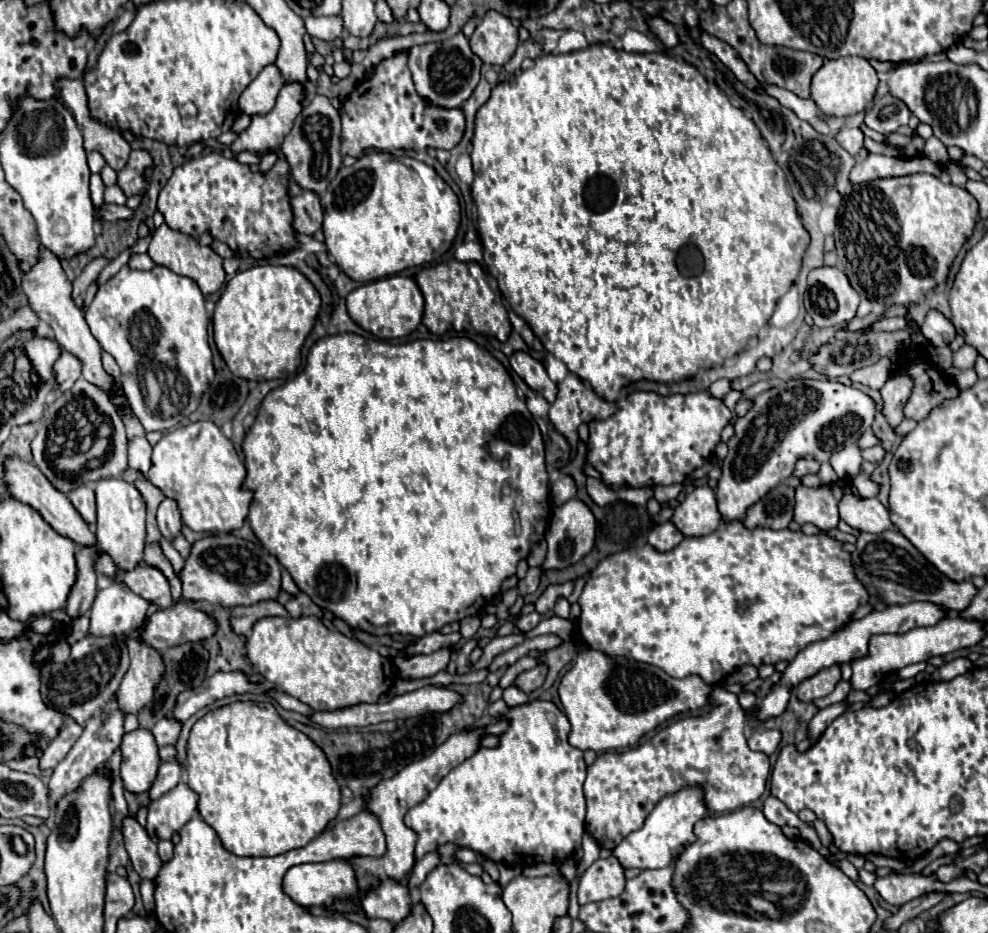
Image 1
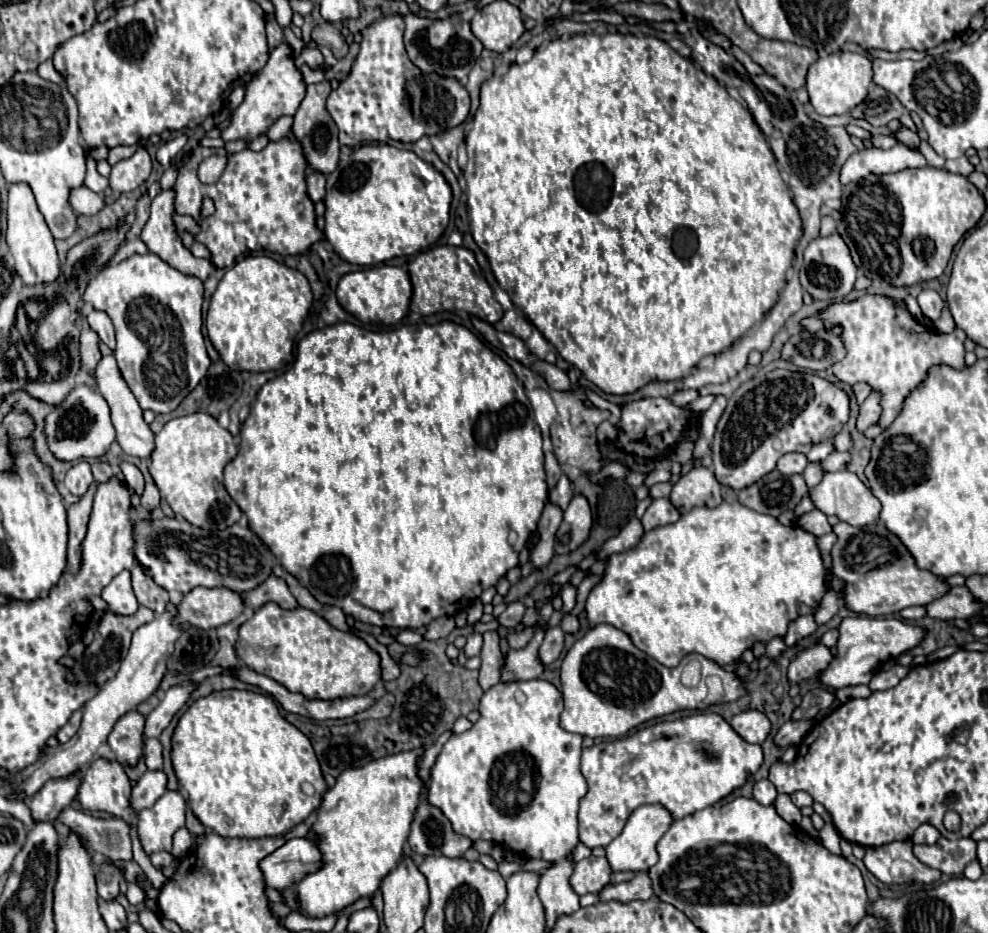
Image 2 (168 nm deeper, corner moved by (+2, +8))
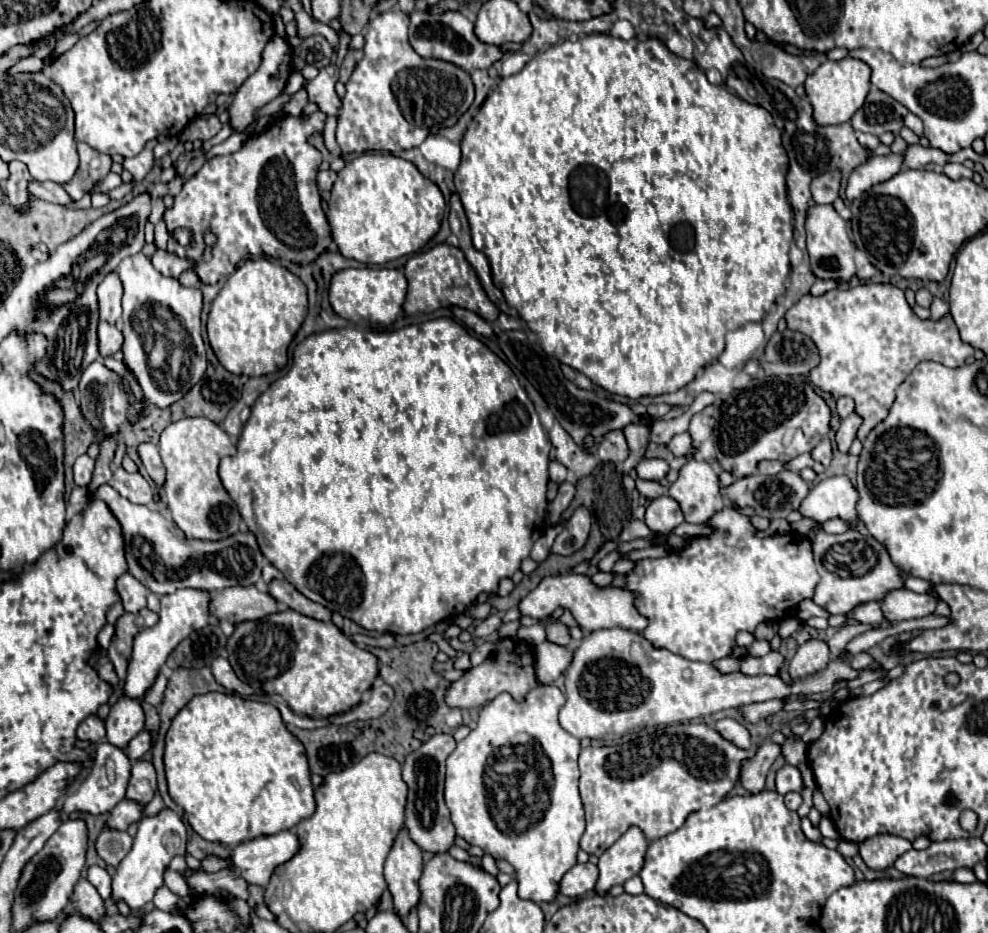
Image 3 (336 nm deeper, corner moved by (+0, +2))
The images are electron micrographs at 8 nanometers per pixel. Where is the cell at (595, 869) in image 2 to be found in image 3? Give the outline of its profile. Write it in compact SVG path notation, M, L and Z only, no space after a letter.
M586 862L586 864L576 864L566 872L560 884L560 894L570 896L570 898L584 898L596 892L596 878L598 878L598 866Z

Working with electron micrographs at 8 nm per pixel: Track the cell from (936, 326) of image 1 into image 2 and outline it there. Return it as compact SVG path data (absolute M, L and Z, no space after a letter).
M922 290L918 294L918 304L922 308L922 314L930 320L936 320L944 308L944 300L938 296L936 290Z

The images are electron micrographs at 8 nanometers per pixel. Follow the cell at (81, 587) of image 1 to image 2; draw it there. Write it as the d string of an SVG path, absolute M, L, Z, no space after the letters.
M96 482L90 484L88 492L68 508L68 572L76 572L80 564L80 544L86 536L86 526L90 520L92 510L92 498L96 492Z

